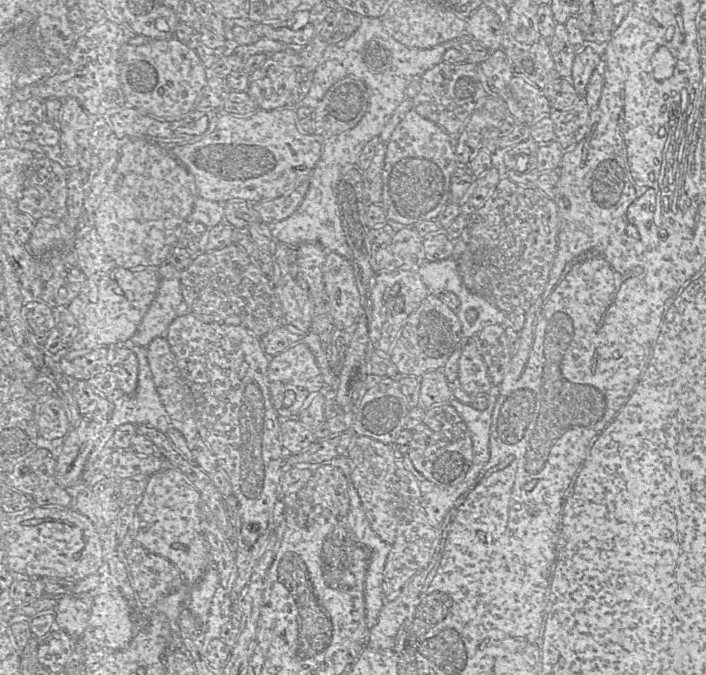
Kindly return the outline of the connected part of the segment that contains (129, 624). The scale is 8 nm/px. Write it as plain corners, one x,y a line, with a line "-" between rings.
100,576
100,584
86,595
76,596
85,600
89,606
90,618
85,629
83,641
90,647
97,648
97,644
111,651
125,649
135,633
134,611
132,605
118,588
118,581
114,577

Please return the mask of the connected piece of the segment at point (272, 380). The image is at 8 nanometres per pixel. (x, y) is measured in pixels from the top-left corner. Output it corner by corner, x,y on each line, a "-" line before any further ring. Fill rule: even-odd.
298,342
270,358
266,383
273,408
281,420
297,417
312,395
324,387
324,379
315,357
304,342

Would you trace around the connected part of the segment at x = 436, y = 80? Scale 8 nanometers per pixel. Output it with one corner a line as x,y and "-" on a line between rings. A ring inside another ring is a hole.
440,62
421,78
421,89
413,101
413,109
448,135
459,135
466,122
489,97
478,74
478,65
469,62
450,64

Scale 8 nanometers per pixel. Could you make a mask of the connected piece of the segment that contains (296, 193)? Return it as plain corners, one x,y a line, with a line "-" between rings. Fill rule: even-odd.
310,179
304,181
291,192
273,200
254,203
262,222
270,224
291,216
300,206
309,189

